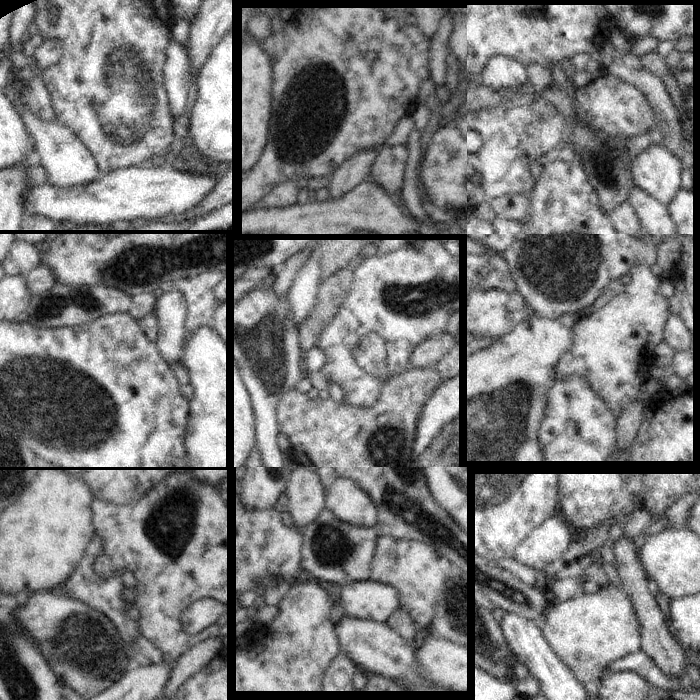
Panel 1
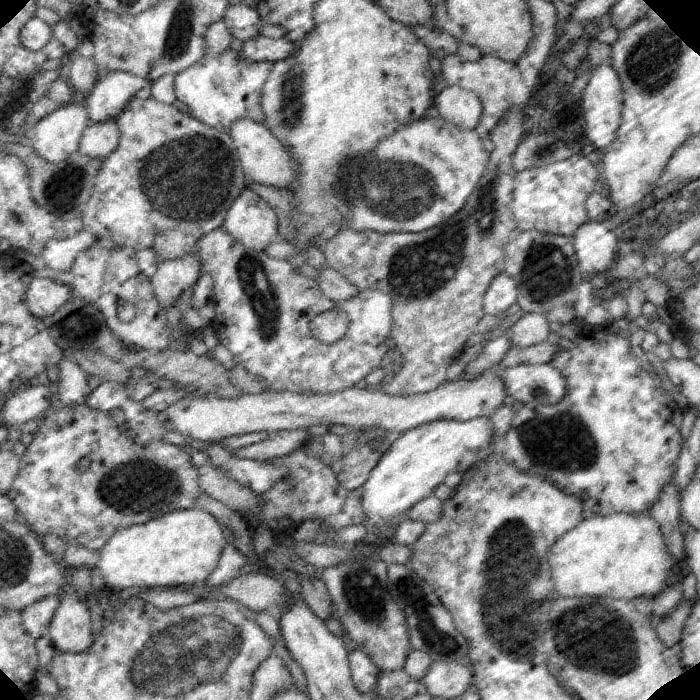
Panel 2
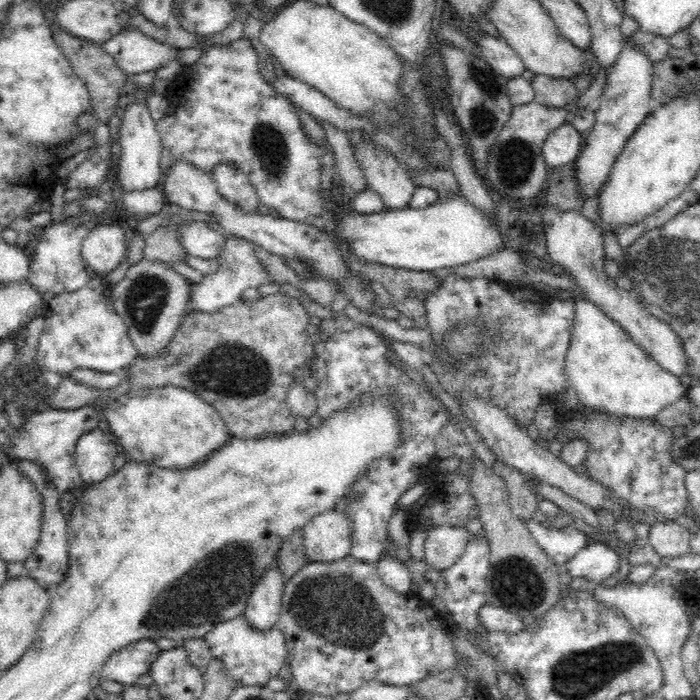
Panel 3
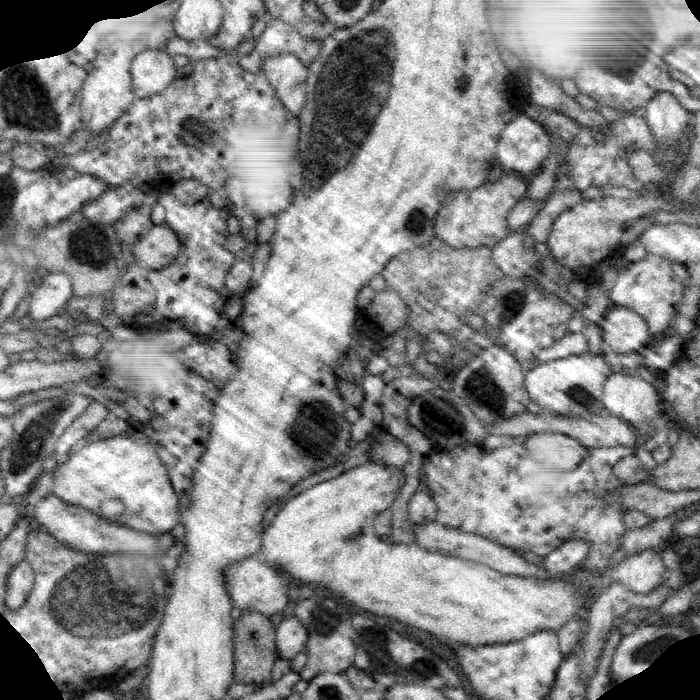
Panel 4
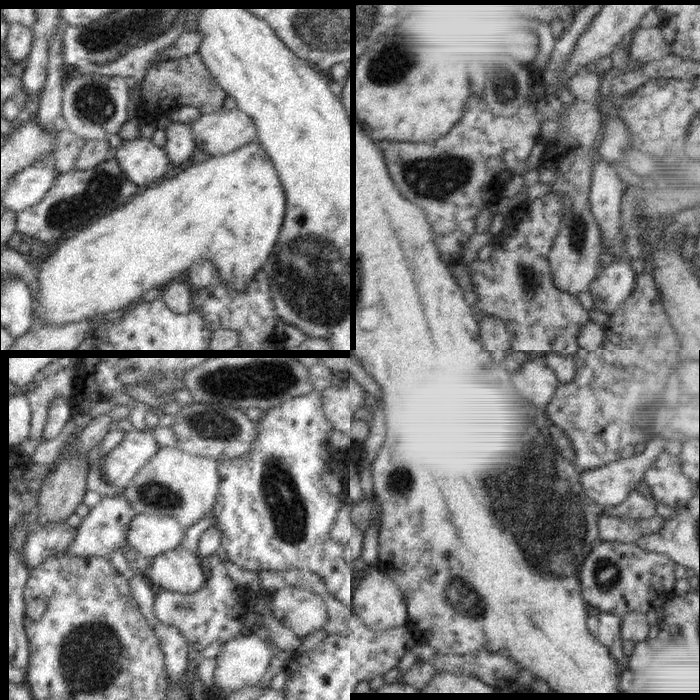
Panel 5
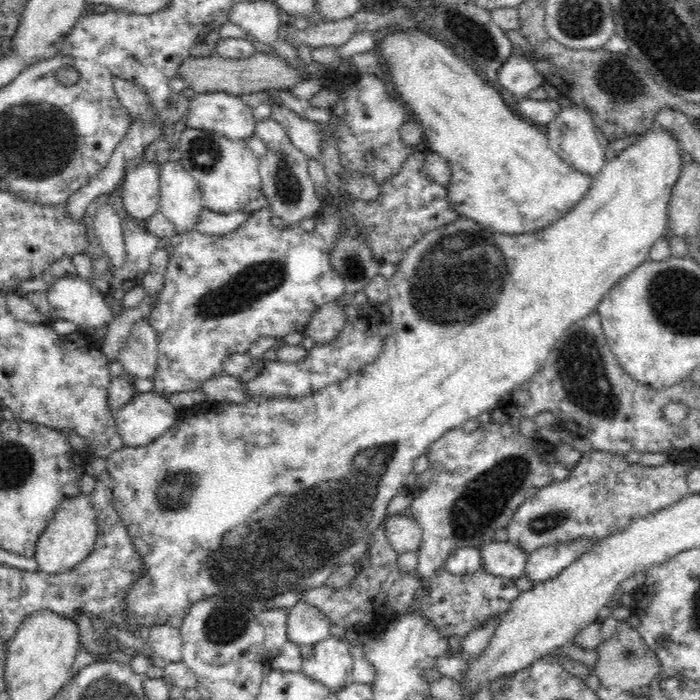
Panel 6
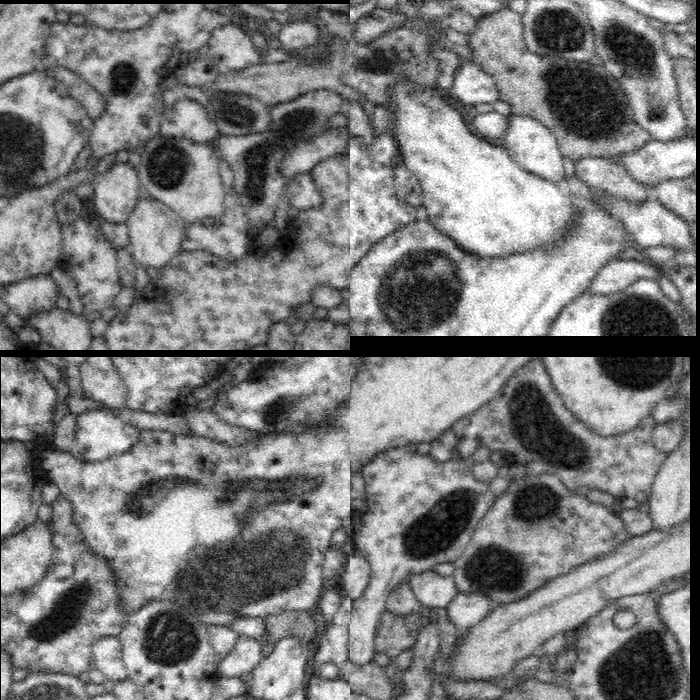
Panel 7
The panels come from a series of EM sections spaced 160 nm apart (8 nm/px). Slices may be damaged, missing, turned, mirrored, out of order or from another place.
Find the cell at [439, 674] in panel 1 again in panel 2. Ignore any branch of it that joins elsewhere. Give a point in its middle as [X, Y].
[601, 98]

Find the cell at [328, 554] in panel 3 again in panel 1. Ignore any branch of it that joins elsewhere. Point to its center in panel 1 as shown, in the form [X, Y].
[492, 311]

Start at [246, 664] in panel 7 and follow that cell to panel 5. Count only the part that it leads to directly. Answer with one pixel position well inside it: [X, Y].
[610, 485]

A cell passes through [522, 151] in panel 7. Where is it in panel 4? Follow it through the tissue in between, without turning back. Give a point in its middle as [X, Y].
[250, 585]

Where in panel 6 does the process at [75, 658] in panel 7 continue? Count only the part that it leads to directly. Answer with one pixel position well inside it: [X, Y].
[99, 586]

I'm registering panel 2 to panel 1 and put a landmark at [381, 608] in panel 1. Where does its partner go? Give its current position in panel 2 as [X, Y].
[585, 221]

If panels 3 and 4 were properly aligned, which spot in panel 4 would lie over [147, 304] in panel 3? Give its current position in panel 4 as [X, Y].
[555, 299]

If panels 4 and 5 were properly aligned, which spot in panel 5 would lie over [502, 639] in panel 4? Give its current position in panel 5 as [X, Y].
[34, 278]

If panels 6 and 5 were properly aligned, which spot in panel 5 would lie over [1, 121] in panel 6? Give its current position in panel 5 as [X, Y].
[66, 686]

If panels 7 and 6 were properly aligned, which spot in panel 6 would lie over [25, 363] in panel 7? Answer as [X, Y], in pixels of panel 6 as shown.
[64, 351]

